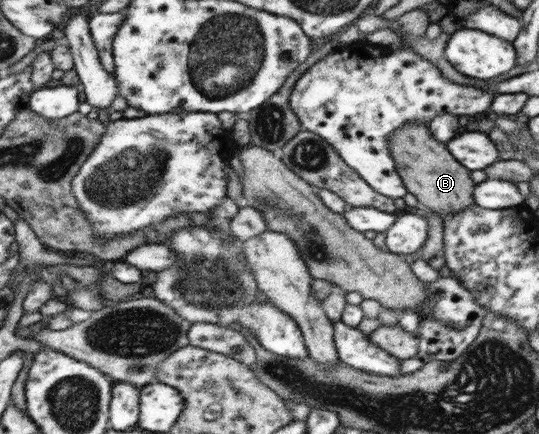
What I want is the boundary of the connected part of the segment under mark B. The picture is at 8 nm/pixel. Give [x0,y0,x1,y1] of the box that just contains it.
[388,121,476,221]

